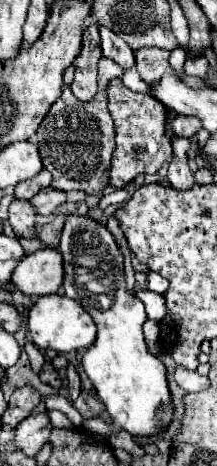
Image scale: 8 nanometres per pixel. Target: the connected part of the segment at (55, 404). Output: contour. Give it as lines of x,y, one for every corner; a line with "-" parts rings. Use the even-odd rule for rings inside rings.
59,394
49,395
42,398
42,402
45,404
46,409
62,411
74,425
82,425
82,416
64,396

